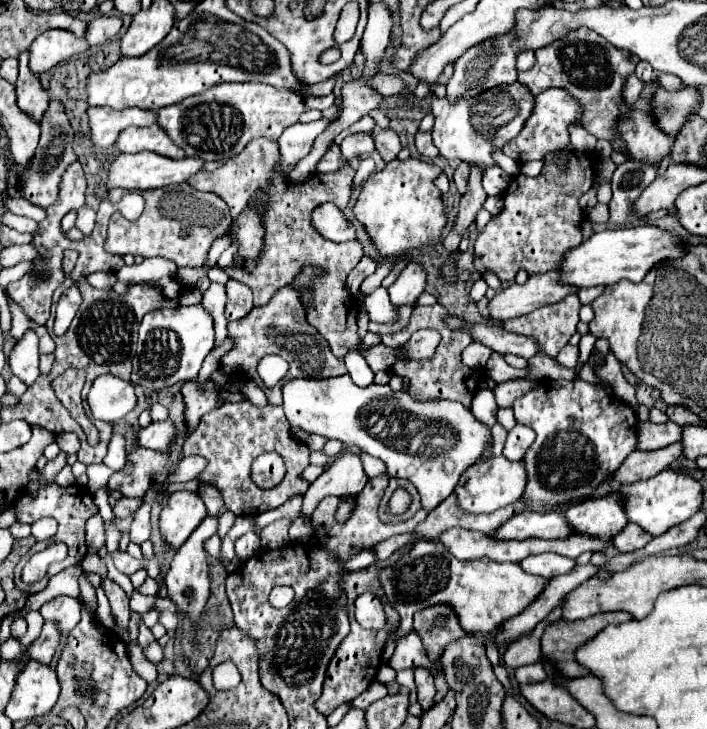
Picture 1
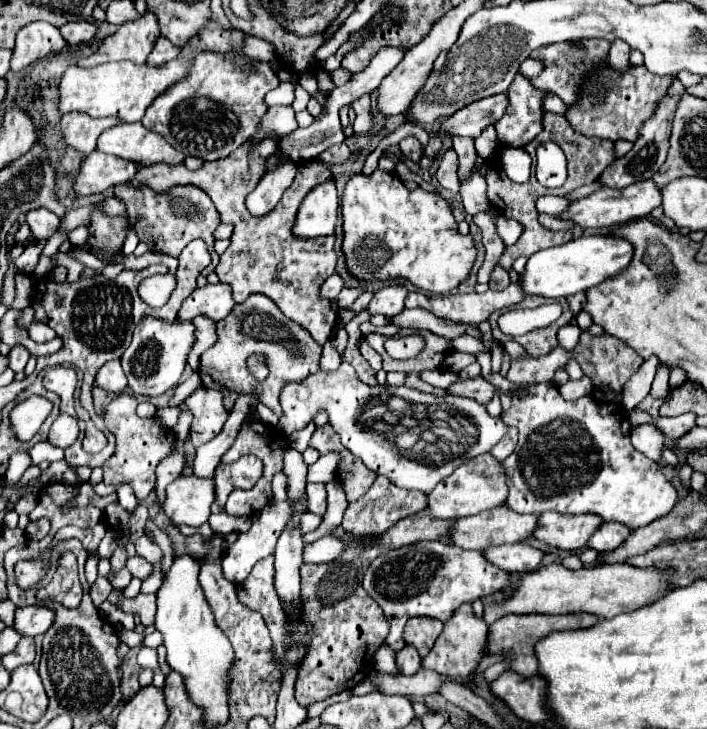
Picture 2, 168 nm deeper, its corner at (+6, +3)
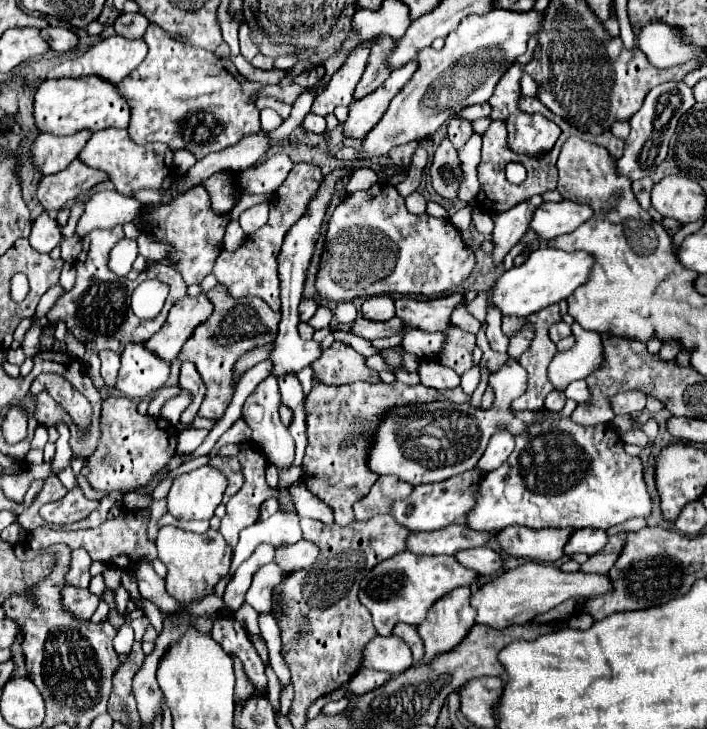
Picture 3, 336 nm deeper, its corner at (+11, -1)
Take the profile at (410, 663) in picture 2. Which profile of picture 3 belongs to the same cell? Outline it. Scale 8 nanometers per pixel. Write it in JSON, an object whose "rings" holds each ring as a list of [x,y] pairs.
{"rings":[[[375,636],[363,650],[361,666],[383,670],[391,674],[401,674],[413,666],[413,656],[409,646],[397,636]]]}

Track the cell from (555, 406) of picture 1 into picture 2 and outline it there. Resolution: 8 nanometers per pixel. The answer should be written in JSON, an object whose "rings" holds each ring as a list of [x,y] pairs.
{"rings":[[[480,352],[476,356],[482,366],[482,378],[490,384],[502,388],[502,392],[514,392],[514,402],[508,412],[502,414],[508,426],[516,426],[520,440],[514,452],[502,462],[506,472],[508,496],[506,506],[518,514],[542,514],[542,512],[560,512],[560,514],[596,514],[602,520],[614,520],[628,528],[640,528],[648,522],[666,516],[676,504],[676,490],[664,478],[658,464],[630,444],[630,420],[624,406],[616,402],[596,402],[590,396],[582,396],[574,402],[566,402],[558,388],[550,382],[532,384],[532,386],[514,386],[508,378],[490,372],[490,352]]]}

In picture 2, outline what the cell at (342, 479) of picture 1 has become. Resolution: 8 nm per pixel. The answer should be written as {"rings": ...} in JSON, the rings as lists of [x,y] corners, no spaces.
{"rings":[[[274,500],[268,502],[258,514],[254,514],[250,530],[244,534],[238,534],[238,540],[224,554],[224,560],[222,560],[224,578],[228,578],[234,584],[240,584],[240,582],[244,582],[244,578],[250,574],[252,566],[258,560],[274,554],[278,534],[282,532],[282,526],[286,526],[286,518],[290,518],[290,506],[286,506],[286,502],[274,502]]]}

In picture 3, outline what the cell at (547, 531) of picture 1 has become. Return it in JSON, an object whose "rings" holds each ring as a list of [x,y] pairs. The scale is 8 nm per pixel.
{"rings":[[[449,524],[441,530],[431,530],[431,532],[413,532],[407,538],[407,550],[413,554],[457,554],[457,550],[467,550],[467,548],[477,548],[477,546],[487,546],[491,538],[495,538],[497,532],[493,534],[477,534],[477,530],[469,530],[469,526],[461,524]]]}

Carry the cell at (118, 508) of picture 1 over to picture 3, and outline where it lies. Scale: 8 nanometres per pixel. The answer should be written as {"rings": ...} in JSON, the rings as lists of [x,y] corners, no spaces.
{"rings":[[[75,486],[75,488],[65,494],[65,498],[45,504],[41,508],[41,518],[45,522],[49,522],[49,524],[65,526],[65,524],[73,524],[77,520],[87,518],[97,506],[99,506],[97,500],[87,500],[83,496],[81,488]]]}

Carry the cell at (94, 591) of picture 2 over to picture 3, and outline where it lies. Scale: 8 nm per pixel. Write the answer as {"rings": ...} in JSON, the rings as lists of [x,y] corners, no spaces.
{"rings":[[[65,586],[63,588],[63,604],[65,608],[75,614],[77,618],[83,618],[83,620],[89,620],[99,604],[99,596],[91,594],[87,588],[81,590],[81,588],[75,588],[75,586]]]}

